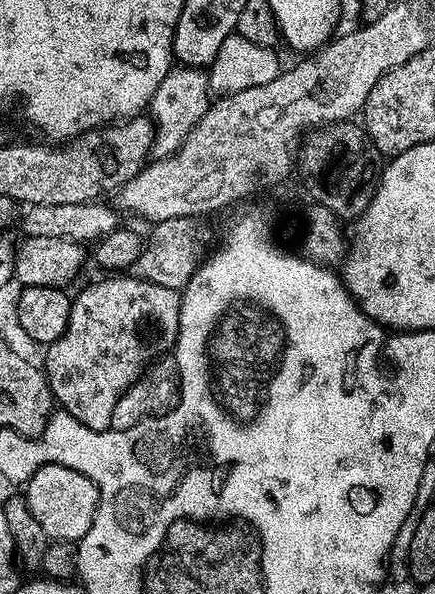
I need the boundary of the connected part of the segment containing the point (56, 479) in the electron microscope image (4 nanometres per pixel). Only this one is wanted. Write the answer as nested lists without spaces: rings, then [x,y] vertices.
[[[50,462],[33,472],[33,476],[25,484],[25,490],[28,510],[50,540],[78,544],[85,532],[89,532],[93,516],[99,507],[99,489],[86,474]]]

